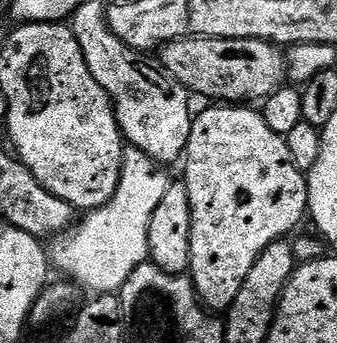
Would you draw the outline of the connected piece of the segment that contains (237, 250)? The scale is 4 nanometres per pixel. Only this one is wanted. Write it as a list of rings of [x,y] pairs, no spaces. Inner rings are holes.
[[[252,106],[208,107],[212,108],[206,109],[205,112],[195,113],[190,138],[186,142],[186,150],[182,157],[182,165],[184,164],[182,182],[186,186],[186,194],[190,194],[190,266],[188,272],[192,277],[192,285],[196,288],[196,294],[200,297],[200,303],[213,313],[224,314],[234,302],[234,298],[238,298],[238,290],[242,290],[242,282],[246,282],[246,274],[250,274],[254,262],[258,262],[258,254],[262,254],[262,250],[266,250],[266,246],[270,246],[274,241],[291,237],[301,227],[299,224],[306,220],[309,215],[308,177],[298,170],[298,166],[294,166],[294,158],[290,158],[290,150],[286,146],[284,137],[274,134],[274,130],[266,126],[263,111],[256,109],[255,112],[252,109],[255,107]]]

